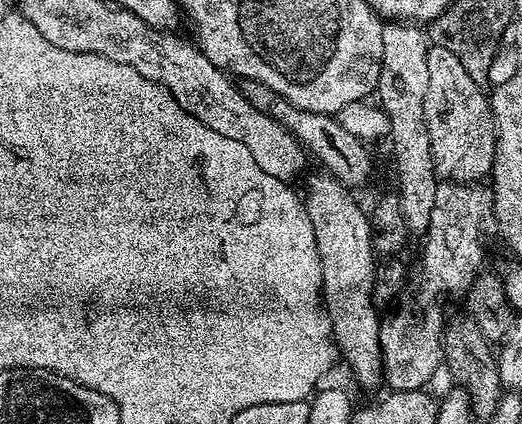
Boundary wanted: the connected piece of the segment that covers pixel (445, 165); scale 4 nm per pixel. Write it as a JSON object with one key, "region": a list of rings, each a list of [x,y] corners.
{"region":[[[428,46],[429,93],[425,93],[425,121],[429,125],[429,141],[435,162],[435,173],[440,180],[456,183],[483,181],[491,174],[495,160],[495,119],[491,116],[491,104],[484,88],[473,81],[465,68],[449,49]]]}

